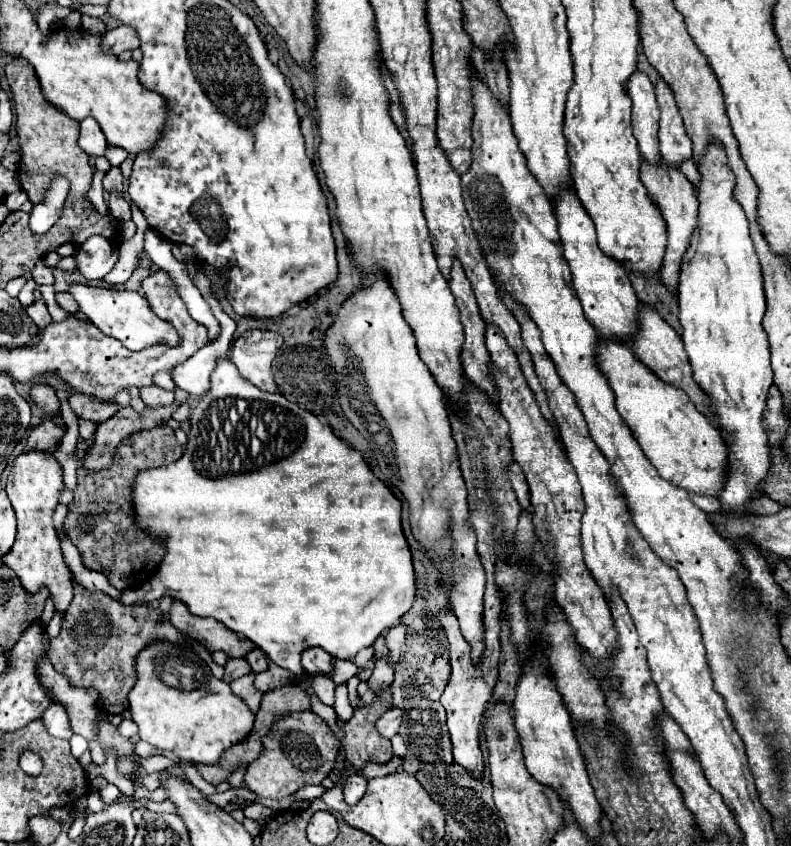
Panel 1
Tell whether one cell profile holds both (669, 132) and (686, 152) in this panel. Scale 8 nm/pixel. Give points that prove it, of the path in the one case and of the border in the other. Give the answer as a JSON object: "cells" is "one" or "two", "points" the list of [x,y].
{"cells":"one","points":[[686,143]]}

